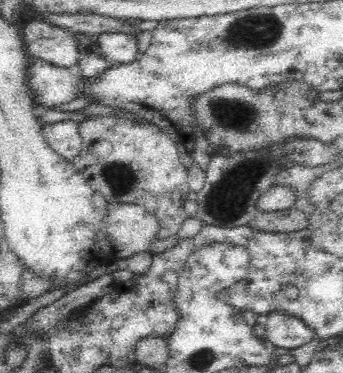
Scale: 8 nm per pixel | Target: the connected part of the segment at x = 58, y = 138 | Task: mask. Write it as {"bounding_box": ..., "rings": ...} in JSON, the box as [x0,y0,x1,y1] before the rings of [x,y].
{"bounding_box":[42,120,82,162],"rings":[[[64,120],[42,125],[44,135],[50,149],[63,157],[67,162],[73,162],[82,151],[82,137],[78,130],[78,122]]]}

